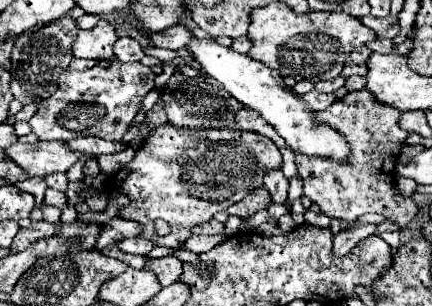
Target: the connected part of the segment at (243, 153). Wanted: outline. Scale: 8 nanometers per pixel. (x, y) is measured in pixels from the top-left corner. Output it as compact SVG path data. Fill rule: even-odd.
M161 125L153 129L141 147L135 151L135 157L121 165L121 169L109 177L109 185L115 193L127 195L129 205L119 211L119 217L135 221L141 225L141 237L153 241L159 247L173 247L177 249L183 241L191 237L191 229L209 221L217 211L225 211L229 205L239 203L247 193L263 187L263 175L271 169L281 169L281 153L279 149L261 137L259 133L251 131L237 131L237 129L199 129L199 127L175 127L175 125ZM165 219L171 223L171 235L157 237L153 233L153 221Z

